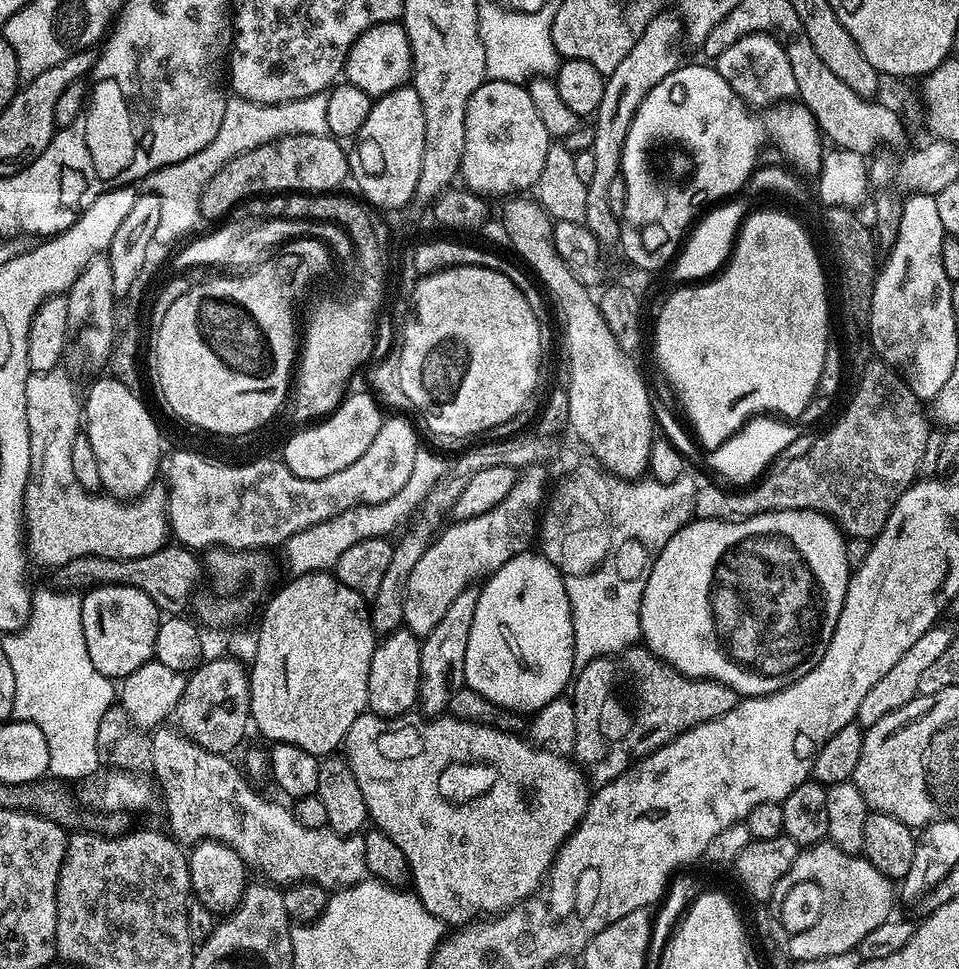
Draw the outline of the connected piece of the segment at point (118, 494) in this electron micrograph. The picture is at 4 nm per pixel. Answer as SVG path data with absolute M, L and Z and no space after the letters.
M106 378L106 380L96 380L88 388L88 397L85 395L82 400L82 432L83 435L88 437L90 442L90 450L94 450L94 462L98 462L98 478L100 479L100 488L103 489L107 495L117 499L123 500L125 502L131 502L144 495L149 488L153 487L155 478L158 476L158 467L162 462L162 452L160 456L160 440L162 441L162 433L160 425L158 423L157 417L152 417L148 413L148 408L143 404L142 401L136 397L137 393L122 384L122 382L115 380L113 378Z

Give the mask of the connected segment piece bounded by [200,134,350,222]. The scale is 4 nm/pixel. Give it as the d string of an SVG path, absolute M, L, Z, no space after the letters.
M294 134L271 140L254 150L246 150L246 154L238 154L226 162L210 182L206 182L200 203L201 217L205 221L223 221L231 208L232 211L239 209L244 201L265 194L337 191L341 187L339 184L350 176L349 153L340 144L343 143L331 134Z

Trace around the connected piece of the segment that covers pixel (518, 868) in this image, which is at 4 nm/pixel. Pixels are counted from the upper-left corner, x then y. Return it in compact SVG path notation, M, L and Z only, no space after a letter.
M366 710L358 718L354 718L354 726L350 726L346 734L342 752L350 770L354 770L354 778L358 782L358 790L362 790L362 798L366 798L371 823L397 843L399 850L405 854L414 895L426 910L430 910L430 914L434 914L434 918L438 918L446 926L463 926L477 918L491 918L533 895L543 885L549 868L560 853L560 847L567 842L588 809L590 781L569 757L533 746L523 735L494 730L490 726L478 726L474 722L454 718L451 714L441 714L435 718L425 718L420 714L385 718Z

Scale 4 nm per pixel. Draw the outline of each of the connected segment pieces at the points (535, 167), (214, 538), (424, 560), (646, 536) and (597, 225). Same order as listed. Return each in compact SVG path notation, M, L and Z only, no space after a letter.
M485 79L466 106L466 150L462 150L459 179L465 189L484 198L527 193L535 189L542 174L549 143L546 125L538 118L527 87Z
M389 415L382 422L374 442L370 442L366 454L362 454L358 462L350 462L346 470L338 470L338 474L330 474L326 478L298 478L298 474L291 472L280 458L260 458L249 468L223 468L215 463L204 462L199 451L172 452L169 456L167 453L162 464L162 480L164 476L171 539L177 545L193 550L272 550L275 544L276 547L282 546L294 534L332 520L359 504L381 504L394 498L394 494L398 494L398 490L402 490L402 486L406 486L406 481L410 479L414 458L420 451L422 444L416 437L415 426L404 416Z
M531 464L517 475L510 494L506 494L498 506L469 520L449 523L439 533L426 554L418 558L410 574L403 627L410 629L415 636L425 638L441 621L450 602L462 594L462 590L483 581L510 562L510 558L533 547L538 536L538 517L550 488L546 469L544 464Z
M682 475L674 482L658 482L651 478L611 481L607 556L595 571L567 581L574 622L574 669L585 668L603 656L623 652L641 639L644 591L654 562L672 535L694 516L694 494L698 484L690 476Z
M665 10L659 12L650 22L650 26L646 26L646 30L642 30L642 38L638 38L638 42L634 42L634 50L630 50L630 54L626 54L626 58L622 58L622 63L612 71L604 81L604 89L602 90L602 102L598 106L598 110L594 113L594 121L596 120L596 129L592 132L592 144L590 150L594 154L595 173L594 178L590 179L588 189L586 190L586 218L582 221L594 234L594 238L600 241L601 245L612 246L619 245L621 221L612 213L612 183L617 183L620 176L620 163L622 162L622 146L626 142L626 130L630 130L630 122L634 122L634 114L638 110L638 106L642 106L642 98L646 98L646 94L650 94L650 90L654 86L658 86L658 82L662 82L662 78L666 78L676 68L681 67L680 60L680 40L682 44L682 20L679 15L673 14L671 11Z

